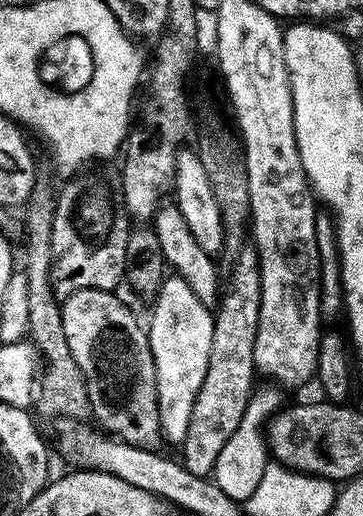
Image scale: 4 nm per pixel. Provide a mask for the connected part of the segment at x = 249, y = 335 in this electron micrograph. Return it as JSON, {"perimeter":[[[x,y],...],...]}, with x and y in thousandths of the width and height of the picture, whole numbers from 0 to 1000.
{"perimeter":[[[675,473],[636,516],[639,533],[631,539],[625,533],[606,591],[590,609],[590,651],[567,729],[534,775],[512,853],[493,866],[507,905],[534,915],[534,922],[559,926],[587,917],[601,882],[653,835],[700,754],[694,731],[711,725],[700,705],[700,651],[711,651],[711,605],[722,597],[722,535],[702,475]]]}

